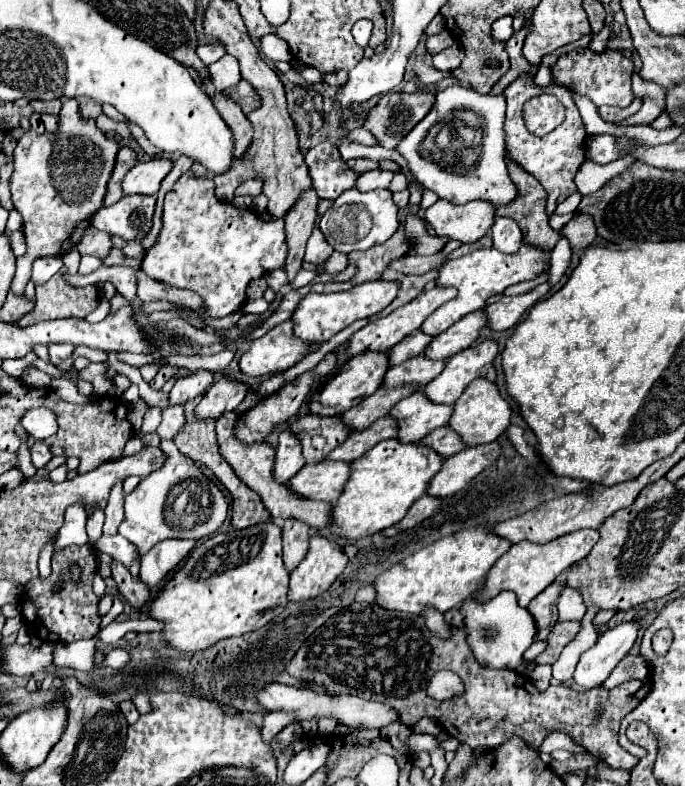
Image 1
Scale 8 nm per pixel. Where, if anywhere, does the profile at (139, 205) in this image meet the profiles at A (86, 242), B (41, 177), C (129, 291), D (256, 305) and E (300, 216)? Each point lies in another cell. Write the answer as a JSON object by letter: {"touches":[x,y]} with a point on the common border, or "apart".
{"A":{"touches":[99,229]},"B":{"touches":[94,214]},"C":"apart","D":"apart","E":"apart"}

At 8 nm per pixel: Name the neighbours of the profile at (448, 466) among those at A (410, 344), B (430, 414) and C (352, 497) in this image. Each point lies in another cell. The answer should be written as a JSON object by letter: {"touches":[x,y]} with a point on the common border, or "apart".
{"A":"apart","B":"apart","C":{"touches":[432,476]}}

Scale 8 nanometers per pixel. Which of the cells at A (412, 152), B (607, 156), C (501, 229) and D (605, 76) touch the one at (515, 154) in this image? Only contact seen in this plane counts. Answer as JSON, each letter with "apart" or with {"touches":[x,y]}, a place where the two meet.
{"A":{"touches":[503,124]},"B":{"touches":[586,148]},"C":"apart","D":{"touches":[563,86]}}

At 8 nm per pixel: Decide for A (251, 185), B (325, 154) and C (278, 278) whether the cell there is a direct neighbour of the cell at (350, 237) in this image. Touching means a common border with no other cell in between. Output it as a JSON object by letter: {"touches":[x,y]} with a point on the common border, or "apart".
{"A":"apart","B":{"touches":[343,191]},"C":"apart"}

